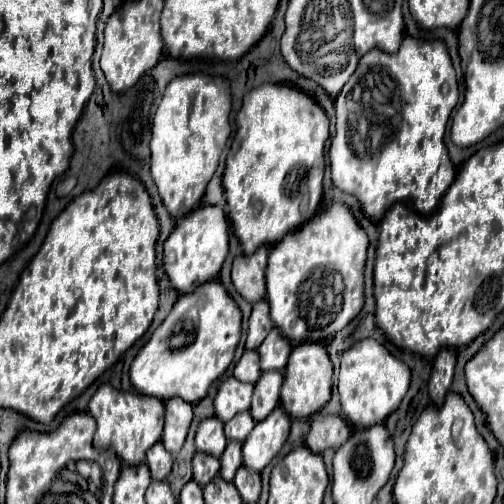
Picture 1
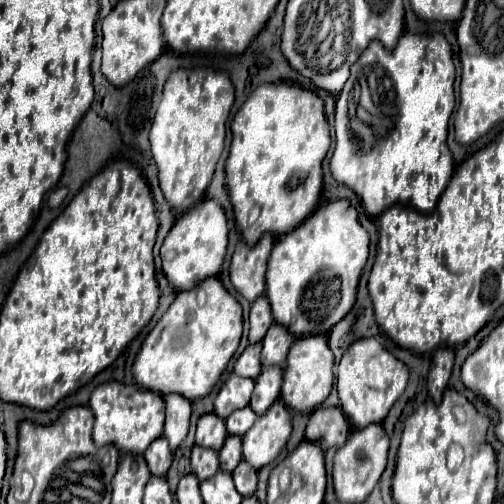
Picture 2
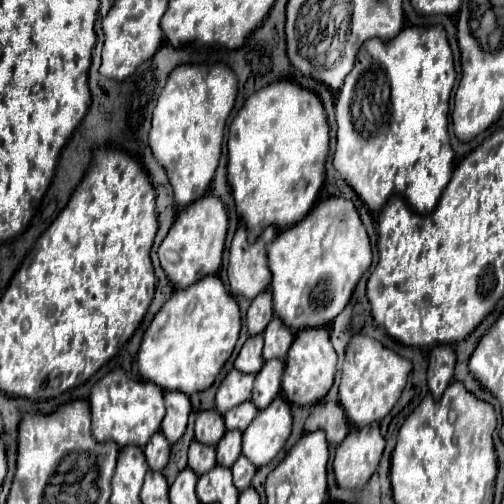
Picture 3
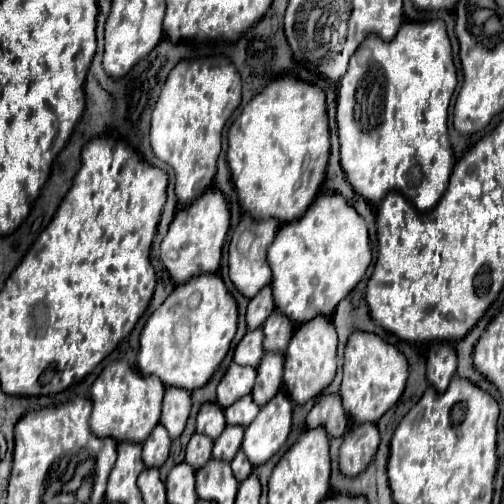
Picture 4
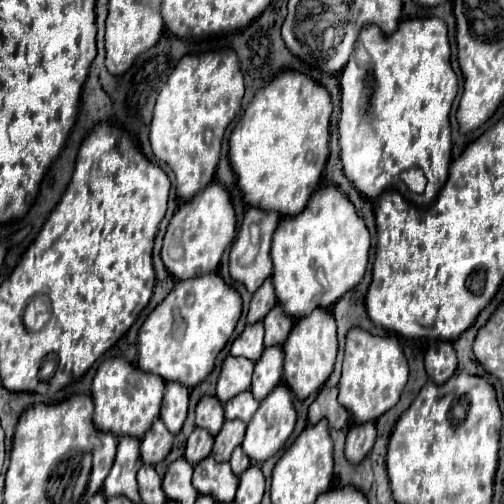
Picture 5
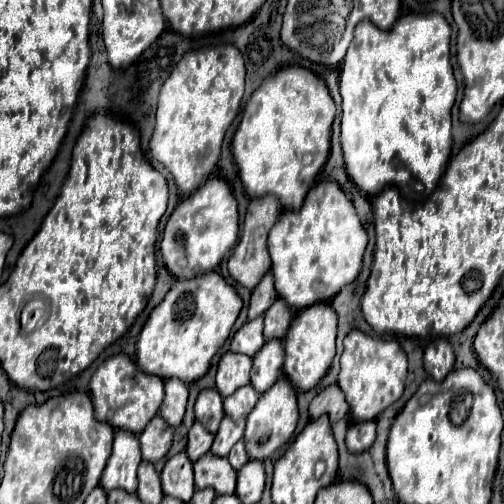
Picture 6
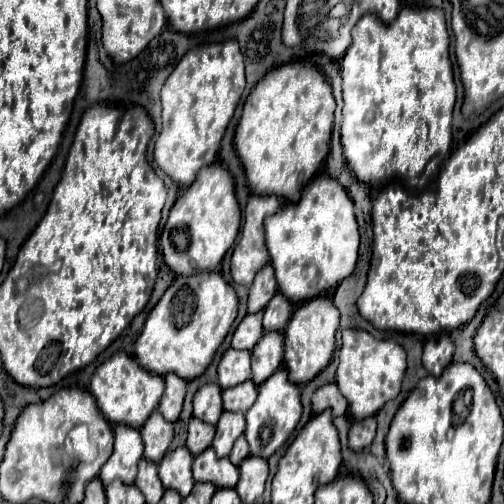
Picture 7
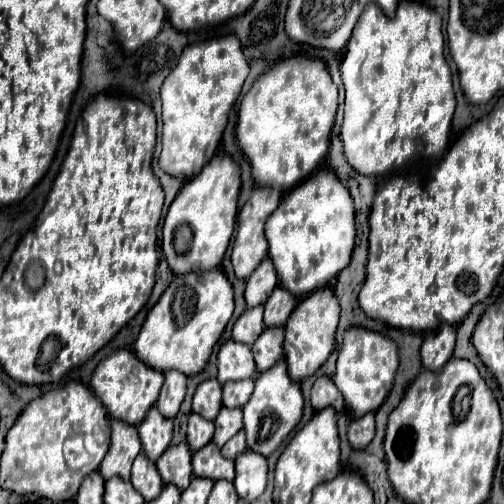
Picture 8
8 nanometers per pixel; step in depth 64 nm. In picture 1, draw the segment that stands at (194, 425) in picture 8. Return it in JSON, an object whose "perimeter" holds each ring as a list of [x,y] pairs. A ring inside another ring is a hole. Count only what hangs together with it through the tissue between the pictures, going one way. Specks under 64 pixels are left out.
{"perimeter":[[[196,452],[192,458],[192,468],[194,468],[194,480],[204,486],[204,484],[208,484],[208,480],[218,476],[220,462],[218,462],[218,458],[208,456],[206,452]]]}

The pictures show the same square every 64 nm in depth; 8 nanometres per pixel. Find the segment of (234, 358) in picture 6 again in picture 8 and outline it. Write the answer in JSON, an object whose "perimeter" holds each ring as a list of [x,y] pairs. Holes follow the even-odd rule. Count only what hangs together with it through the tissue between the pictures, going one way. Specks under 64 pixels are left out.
{"perimeter":[[[226,340],[218,352],[218,382],[246,380],[256,374],[256,362],[248,344]]]}

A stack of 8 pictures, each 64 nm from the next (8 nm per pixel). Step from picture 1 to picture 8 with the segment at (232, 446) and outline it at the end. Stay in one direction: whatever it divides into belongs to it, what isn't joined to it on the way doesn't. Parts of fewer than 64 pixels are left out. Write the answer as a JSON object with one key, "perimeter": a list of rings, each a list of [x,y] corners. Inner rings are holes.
{"perimeter":[[[222,406],[216,420],[214,420],[214,424],[216,424],[214,444],[220,448],[226,440],[230,440],[242,428],[242,410]]]}

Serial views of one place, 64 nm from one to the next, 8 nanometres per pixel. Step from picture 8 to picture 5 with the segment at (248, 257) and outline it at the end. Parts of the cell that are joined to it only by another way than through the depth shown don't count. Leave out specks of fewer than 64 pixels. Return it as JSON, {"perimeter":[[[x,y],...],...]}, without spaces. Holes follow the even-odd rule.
{"perimeter":[[[250,206],[244,222],[240,226],[240,232],[232,244],[230,250],[230,276],[244,284],[248,292],[256,292],[260,288],[260,284],[272,276],[272,260],[268,256],[268,248],[270,248],[270,240],[272,240],[272,228],[276,228],[276,224],[280,222],[280,214],[274,210],[262,210],[256,206]]]}

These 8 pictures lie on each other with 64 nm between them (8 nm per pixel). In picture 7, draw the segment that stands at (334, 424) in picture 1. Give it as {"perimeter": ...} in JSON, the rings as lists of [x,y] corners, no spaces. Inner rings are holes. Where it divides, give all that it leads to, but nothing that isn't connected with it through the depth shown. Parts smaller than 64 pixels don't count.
{"perimeter":[[[328,382],[328,384],[320,386],[314,392],[314,396],[312,396],[312,410],[314,410],[314,414],[320,414],[326,408],[332,408],[334,416],[346,414],[346,410],[348,410],[348,404],[346,404],[344,396],[340,394],[340,390],[338,390],[338,386],[334,382]]]}

